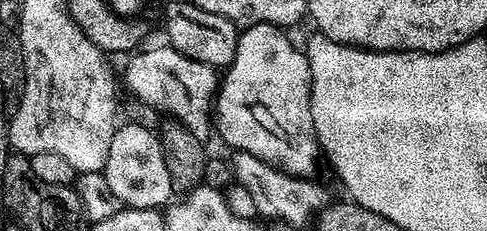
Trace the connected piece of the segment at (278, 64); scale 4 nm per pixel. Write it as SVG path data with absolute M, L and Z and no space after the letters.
M259 23L243 28L236 41L236 60L226 68L218 83L214 104L214 127L236 151L245 151L287 175L312 177L316 162L322 159L320 140L310 117L310 65L307 54L287 39L285 32L272 23Z

